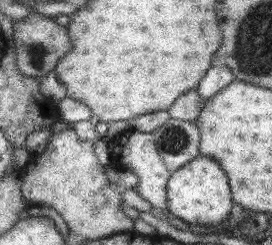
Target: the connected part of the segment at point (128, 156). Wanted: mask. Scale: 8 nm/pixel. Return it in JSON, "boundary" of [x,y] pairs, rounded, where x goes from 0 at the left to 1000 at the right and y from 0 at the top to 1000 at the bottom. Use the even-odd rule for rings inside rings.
{"boundary":[[[456,539],[463,563],[460,588],[408,588],[404,620],[415,645],[415,669],[434,686],[471,690],[507,722],[507,747],[493,767],[522,816],[559,837],[559,857],[607,865],[614,853],[610,751],[625,702],[607,686],[588,637],[581,637],[559,543],[485,543]]]}

